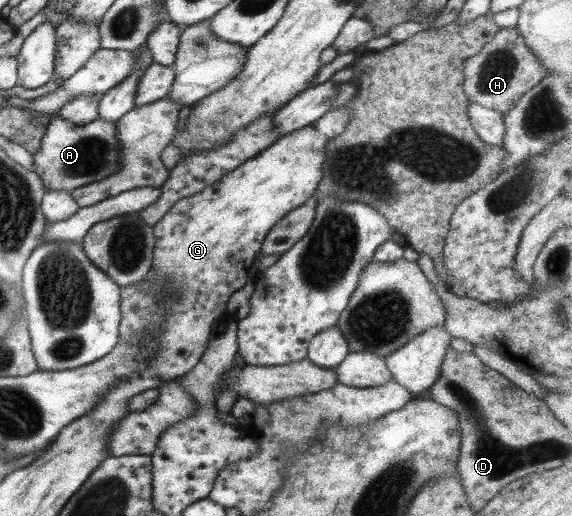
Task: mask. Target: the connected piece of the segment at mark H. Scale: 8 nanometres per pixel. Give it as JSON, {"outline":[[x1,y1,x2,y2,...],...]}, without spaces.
{"outline":[[508,27,498,28,496,34,475,55,465,60,462,74,462,91,470,103,504,115,522,94,536,86,548,72,526,46,520,31,516,27]]}

